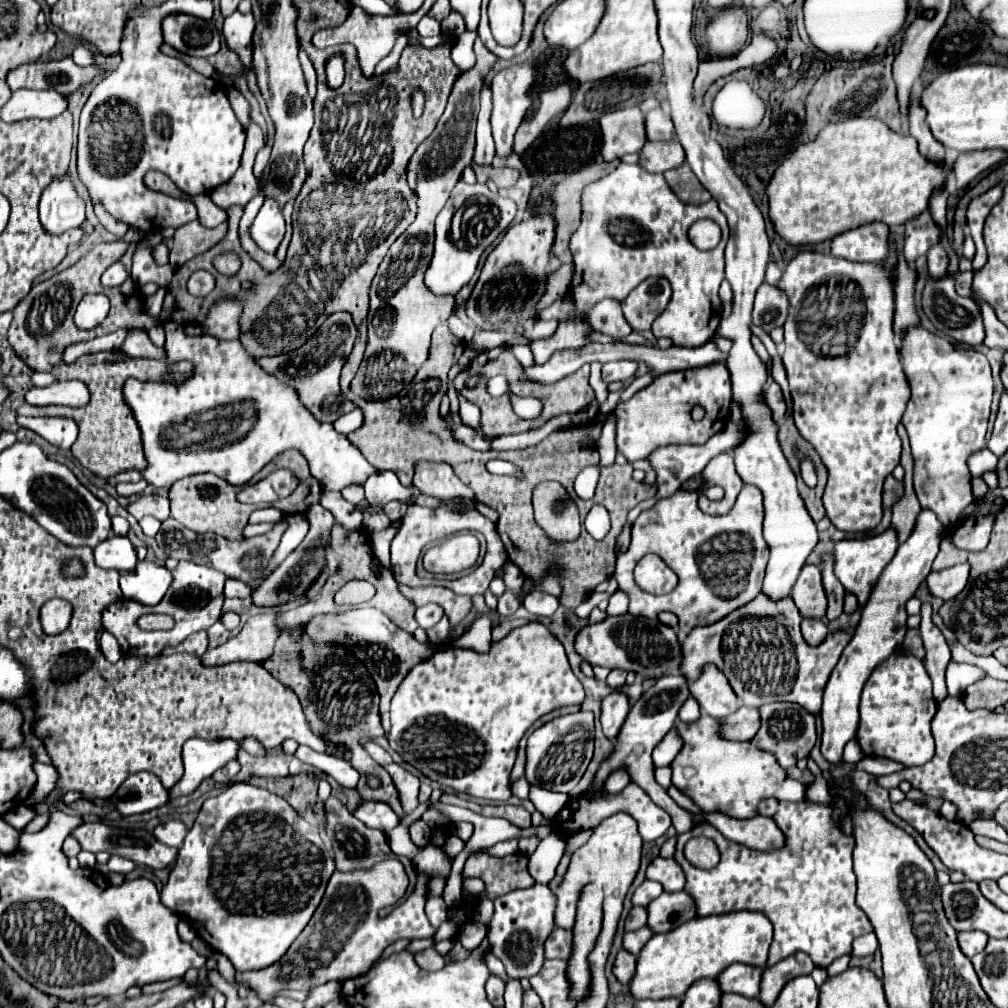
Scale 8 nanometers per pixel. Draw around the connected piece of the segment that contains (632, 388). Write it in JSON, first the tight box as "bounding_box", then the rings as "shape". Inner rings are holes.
{"bounding_box":[621,373,655,401],"shape":[[[645,373],[645,375],[641,375],[641,377],[635,377],[635,381],[623,391],[623,395],[621,395],[621,401],[627,401],[631,395],[635,395],[639,389],[643,389],[643,387],[647,387],[651,381],[655,379],[655,373]]]}

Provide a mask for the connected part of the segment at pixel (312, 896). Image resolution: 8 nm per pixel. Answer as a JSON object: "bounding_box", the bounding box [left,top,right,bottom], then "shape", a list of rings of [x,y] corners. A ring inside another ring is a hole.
{"bounding_box":[161,783,335,973],"shape":[[[233,783],[229,789],[221,791],[217,797],[211,797],[209,803],[203,803],[201,813],[199,813],[195,825],[189,829],[189,833],[187,833],[187,837],[185,837],[185,843],[183,843],[183,847],[179,849],[177,863],[175,863],[171,875],[169,875],[167,885],[165,885],[163,891],[161,891],[161,899],[163,899],[163,903],[165,903],[171,911],[175,911],[177,915],[187,915],[189,921],[191,921],[191,925],[193,925],[195,929],[205,929],[207,933],[199,933],[199,937],[203,937],[215,951],[227,955],[227,957],[231,959],[235,971],[239,971],[239,973],[243,973],[243,971],[259,971],[259,969],[263,969],[263,967],[267,967],[267,965],[279,961],[279,959],[285,955],[285,951],[287,951],[287,949],[291,947],[291,943],[299,937],[299,933],[305,929],[305,925],[307,925],[309,919],[313,917],[317,905],[321,903],[321,897],[323,897],[325,887],[327,887],[327,881],[329,881],[329,877],[331,877],[331,873],[333,873],[333,869],[335,869],[333,863],[331,863],[331,859],[327,859],[329,855],[327,855],[325,851],[321,851],[321,845],[325,845],[325,843],[321,841],[319,827],[313,825],[313,823],[309,823],[309,821],[305,821],[305,819],[303,819],[297,811],[293,811],[293,809],[289,807],[289,803],[285,803],[281,797],[269,793],[267,789],[259,789],[259,787],[245,785],[245,783]],[[283,863],[285,863],[285,865],[289,863],[289,869],[291,869],[291,871],[287,871],[287,873],[283,871],[283,875],[281,875],[281,877],[285,877],[285,885],[287,885],[287,883],[291,885],[293,881],[303,879],[303,881],[309,881],[309,889],[295,889],[295,887],[293,887],[293,889],[281,891],[283,895],[263,895],[263,889],[267,887],[267,885],[263,883],[265,869],[267,869],[267,867],[273,867],[273,865],[281,869]]]}

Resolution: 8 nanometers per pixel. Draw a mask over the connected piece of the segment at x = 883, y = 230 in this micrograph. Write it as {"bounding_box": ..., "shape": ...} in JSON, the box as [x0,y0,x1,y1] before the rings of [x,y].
{"bounding_box":[831,221,891,263],"shape":[[[881,221],[849,229],[833,239],[831,255],[847,261],[883,263],[889,257],[889,233],[891,229]]]}

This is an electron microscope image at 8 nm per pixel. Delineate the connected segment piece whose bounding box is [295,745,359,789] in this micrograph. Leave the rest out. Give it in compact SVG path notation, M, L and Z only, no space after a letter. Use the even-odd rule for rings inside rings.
M301 745L297 749L295 757L301 759L303 763L307 763L307 765L313 765L315 769L325 771L327 775L331 775L343 787L351 787L351 789L357 787L357 781L359 781L357 769L341 757L333 757L333 755L327 755L327 753L315 753L313 749L309 749L305 745Z

